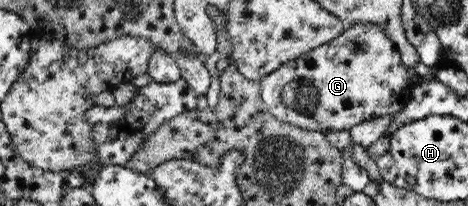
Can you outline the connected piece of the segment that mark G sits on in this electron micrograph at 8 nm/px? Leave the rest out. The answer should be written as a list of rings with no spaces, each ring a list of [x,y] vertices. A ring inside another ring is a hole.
[[[358,22],[358,24],[346,25],[334,40],[262,76],[261,97],[266,108],[277,120],[313,132],[323,132],[326,135],[328,132],[349,131],[354,126],[373,122],[389,115],[396,120],[408,106],[408,102],[412,100],[412,94],[421,82],[420,78],[413,68],[404,64],[400,50],[386,33],[386,27],[383,24]]]

